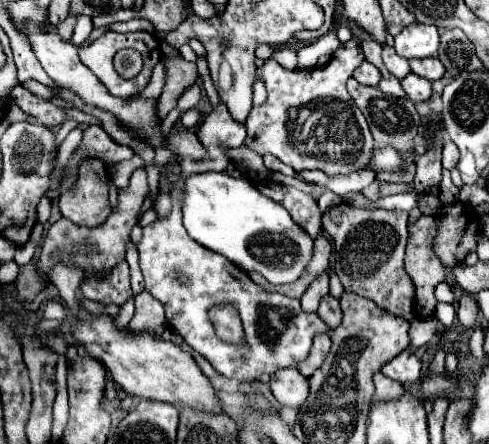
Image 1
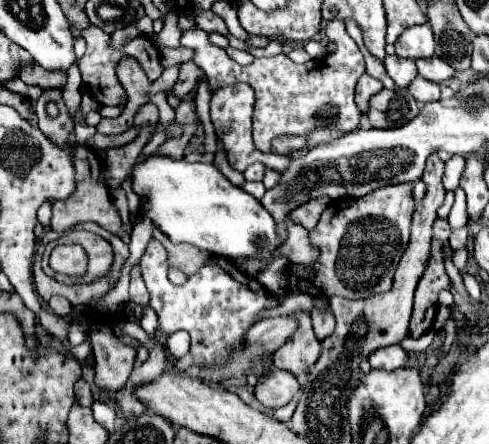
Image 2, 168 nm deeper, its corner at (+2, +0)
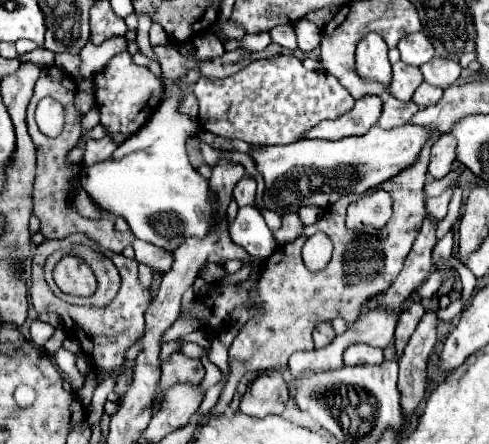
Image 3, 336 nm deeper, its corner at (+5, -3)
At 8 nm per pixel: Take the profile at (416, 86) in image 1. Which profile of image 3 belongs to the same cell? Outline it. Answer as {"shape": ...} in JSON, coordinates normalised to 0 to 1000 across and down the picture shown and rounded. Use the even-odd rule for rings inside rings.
{"shape":[[[863,185],[859,198],[843,216],[843,230],[851,230],[859,243],[867,243],[867,239],[879,239],[879,234],[896,230],[904,221],[904,212],[908,212],[904,198],[892,198],[892,194],[879,194],[879,189]]]}

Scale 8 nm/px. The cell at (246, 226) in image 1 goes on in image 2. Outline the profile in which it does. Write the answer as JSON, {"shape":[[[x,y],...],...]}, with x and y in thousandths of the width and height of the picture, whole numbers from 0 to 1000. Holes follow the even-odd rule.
{"shape":[[[325,345],[297,354],[268,385],[268,421],[288,444],[288,480],[309,493],[313,507],[333,520],[354,547],[391,547],[436,574],[485,583],[485,579],[526,579],[550,592],[530,615],[534,642],[558,669],[579,669],[587,660],[587,597],[591,583],[566,570],[566,525],[562,498],[550,475],[509,435],[476,421],[468,403],[440,376],[423,367],[382,367],[374,358],[350,358]]]}

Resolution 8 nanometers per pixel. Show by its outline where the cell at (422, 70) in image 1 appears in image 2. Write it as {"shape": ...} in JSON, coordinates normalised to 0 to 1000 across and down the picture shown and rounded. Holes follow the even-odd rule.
{"shape":[[[885,124],[881,133],[853,133],[853,155],[857,155],[857,169],[885,182],[885,187],[902,187],[910,178],[922,178],[930,169],[926,151],[914,146],[910,137],[902,137],[902,128]]]}

